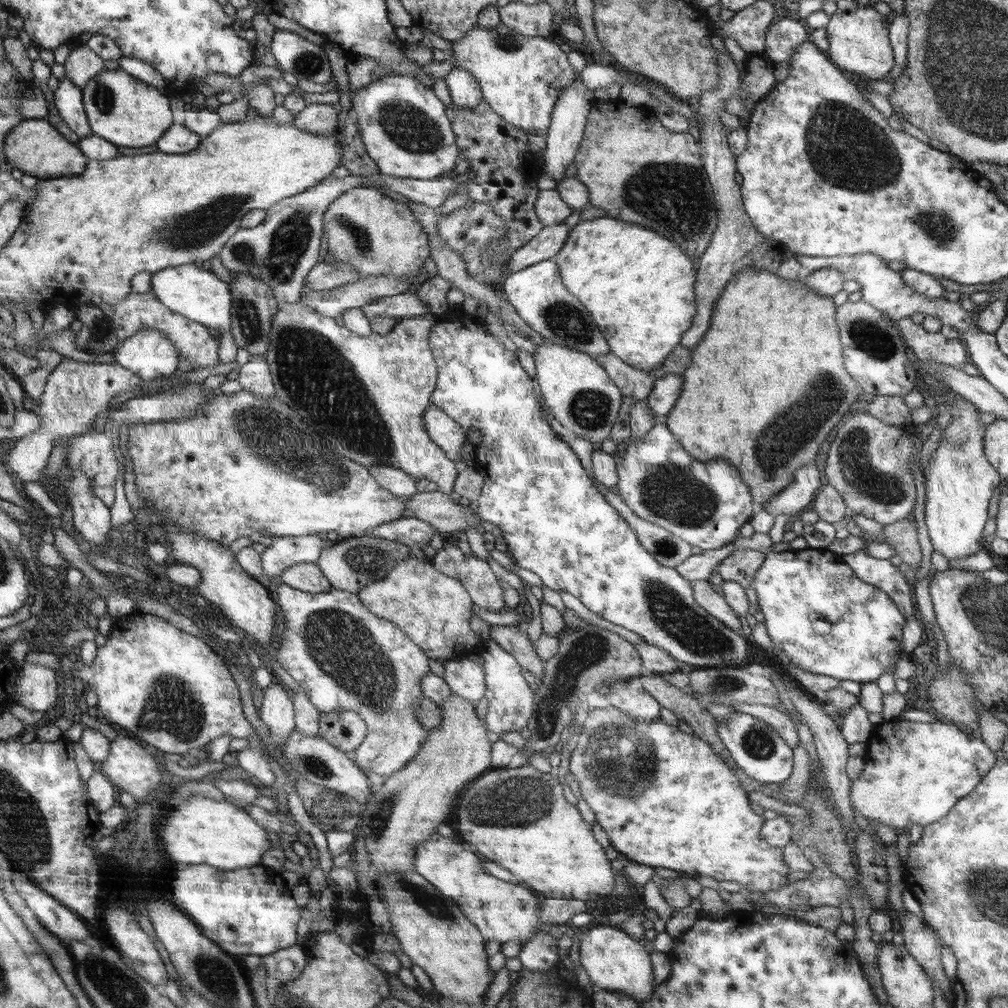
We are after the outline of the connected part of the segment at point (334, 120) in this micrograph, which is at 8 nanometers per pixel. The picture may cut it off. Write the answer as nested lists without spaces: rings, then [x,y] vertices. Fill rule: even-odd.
[[[308,103],[295,114],[294,125],[309,134],[326,135],[338,125],[338,109],[331,104]]]

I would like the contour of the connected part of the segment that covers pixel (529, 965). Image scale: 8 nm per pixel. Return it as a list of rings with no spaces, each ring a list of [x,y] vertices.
[[[547,929],[524,942],[518,952],[522,969],[528,972],[548,972],[558,966],[558,939]]]

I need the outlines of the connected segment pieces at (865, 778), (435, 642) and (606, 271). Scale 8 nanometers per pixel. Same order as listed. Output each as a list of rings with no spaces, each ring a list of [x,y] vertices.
[[[903,718],[874,725],[871,737],[866,742],[865,765],[858,778],[851,781],[850,800],[870,824],[878,822],[891,826],[899,835],[911,828],[912,824],[928,826],[938,822],[953,810],[954,804],[973,792],[980,780],[987,773],[991,763],[996,761],[994,754],[989,754],[987,745],[980,735],[963,730],[954,723],[911,722]]]
[[[410,556],[402,559],[384,579],[370,583],[358,593],[358,597],[379,618],[401,628],[430,658],[447,661],[458,656],[480,656],[484,652],[484,640],[470,628],[472,596],[465,585],[450,575],[434,570],[430,560]]]
[[[610,216],[581,220],[571,228],[568,240],[554,261],[570,293],[578,294],[578,298],[586,302],[586,310],[590,310],[594,322],[602,326],[601,333],[608,340],[612,353],[638,370],[648,373],[660,368],[680,344],[682,334],[692,326],[692,318],[696,316],[694,284],[698,278],[697,266],[678,244],[650,228]]]

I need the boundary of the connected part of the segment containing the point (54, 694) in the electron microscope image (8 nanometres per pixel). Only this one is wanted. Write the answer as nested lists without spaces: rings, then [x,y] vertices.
[[[24,663],[16,686],[16,703],[28,710],[45,712],[58,700],[58,676],[42,664]]]

